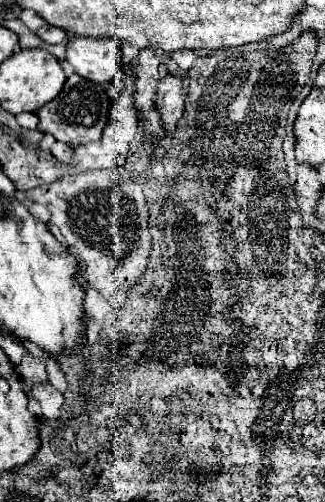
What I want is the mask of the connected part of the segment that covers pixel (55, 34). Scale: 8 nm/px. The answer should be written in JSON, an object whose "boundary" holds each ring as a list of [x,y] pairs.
{"boundary":[[[43,23],[35,33],[37,33],[45,43],[61,43],[61,41],[67,39],[67,35],[65,35],[63,29],[53,27],[53,25],[49,25],[49,23]]]}

